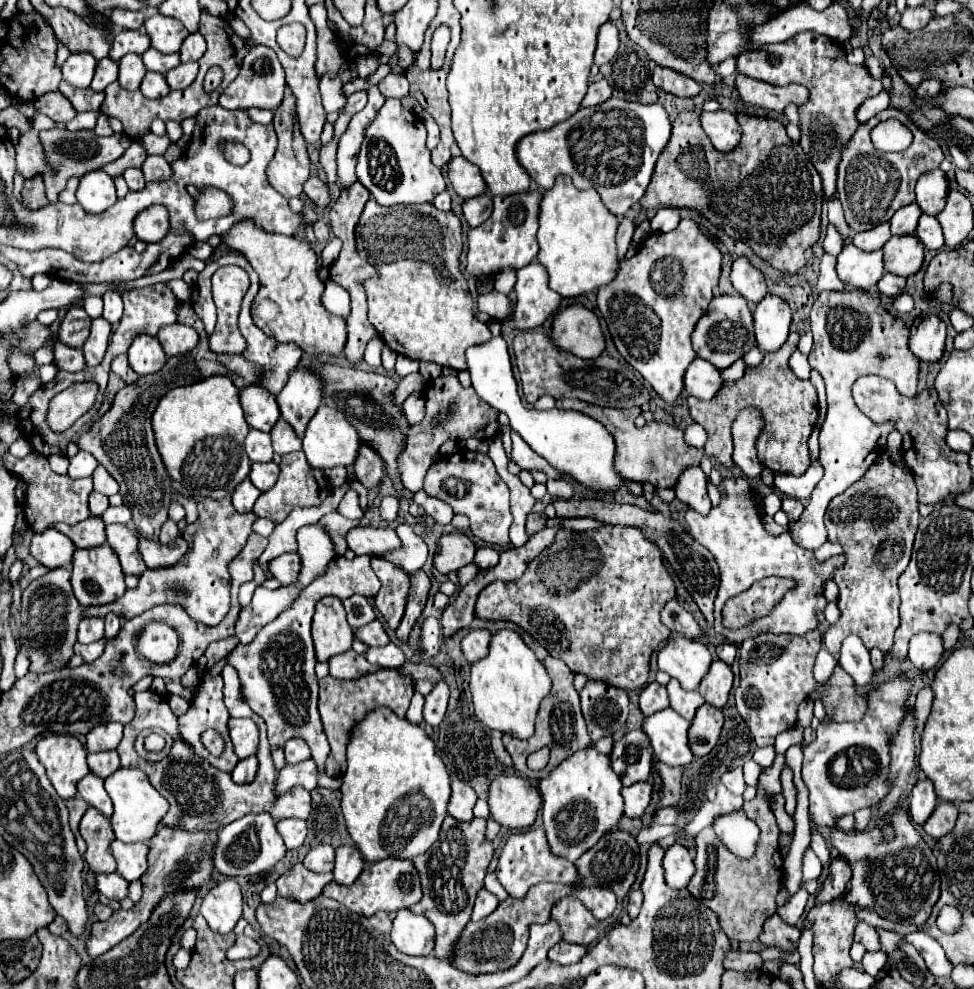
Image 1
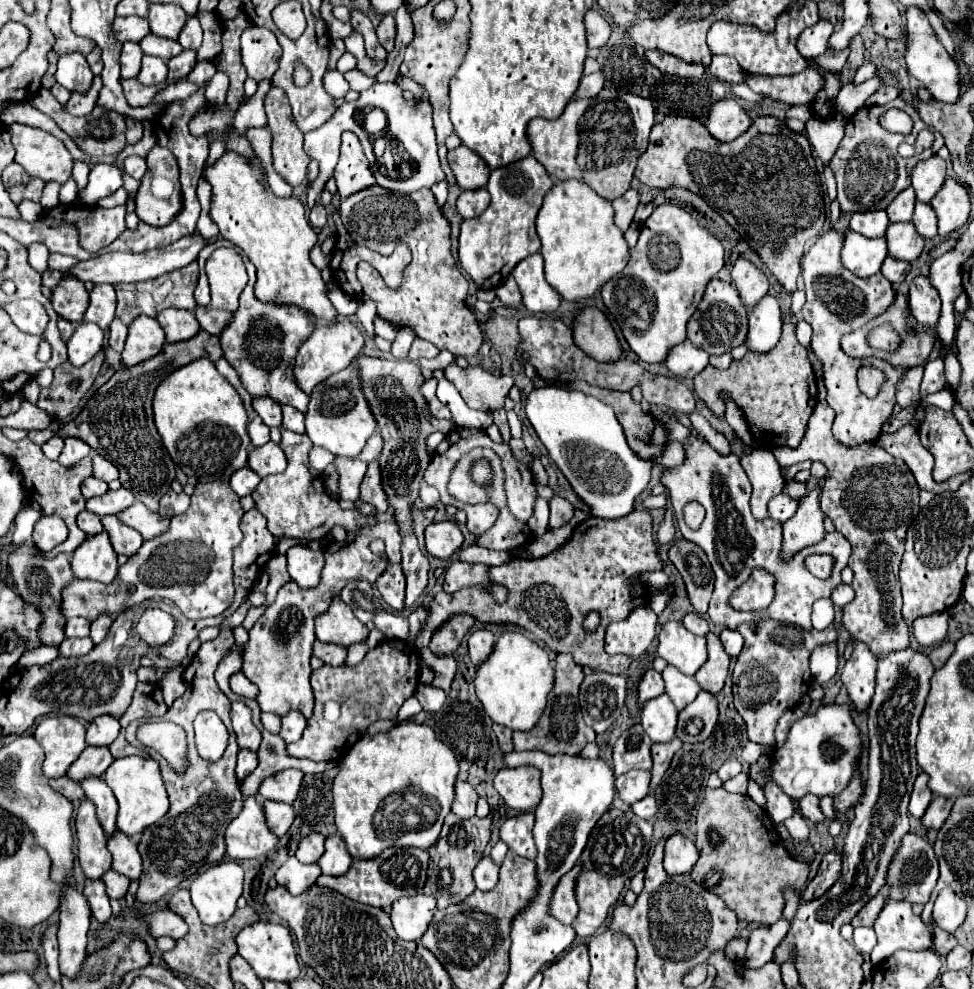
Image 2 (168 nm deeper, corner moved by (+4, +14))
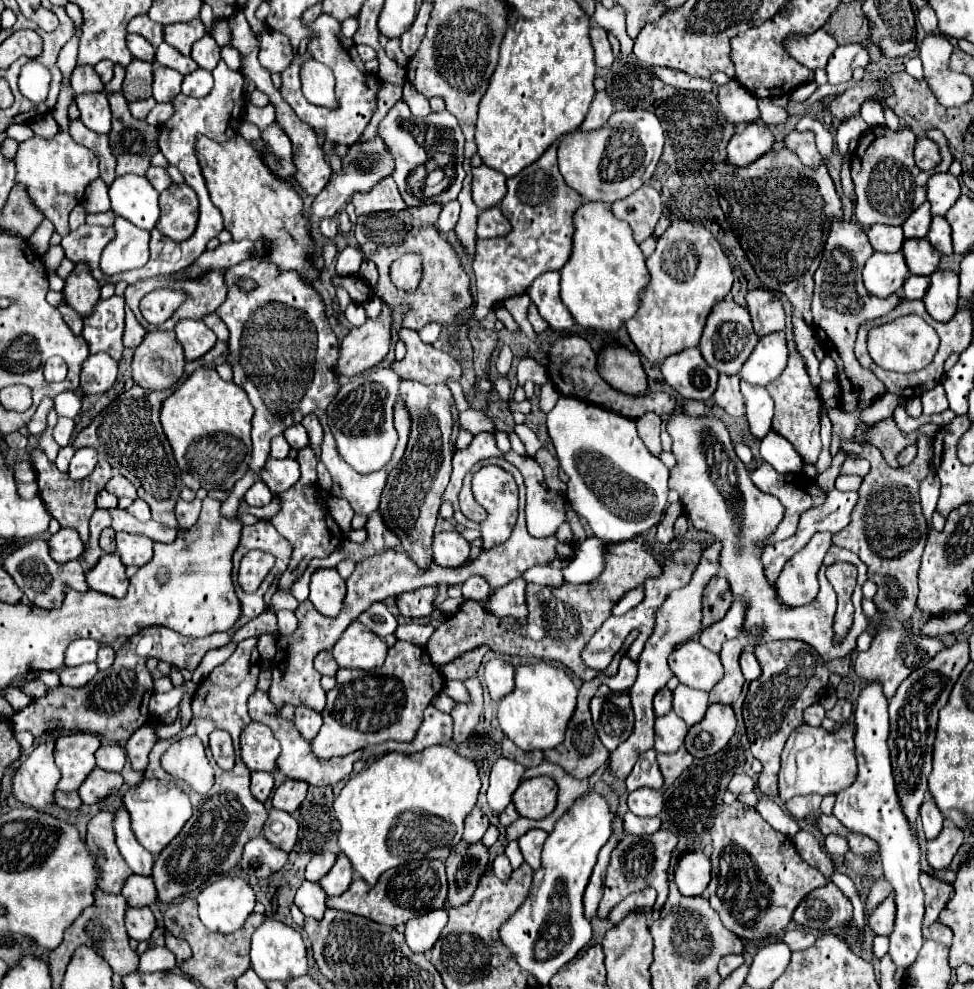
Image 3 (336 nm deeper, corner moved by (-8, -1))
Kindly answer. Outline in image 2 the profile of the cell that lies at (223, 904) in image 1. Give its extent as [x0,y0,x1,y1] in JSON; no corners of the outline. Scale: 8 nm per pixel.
[191,860,243,926]

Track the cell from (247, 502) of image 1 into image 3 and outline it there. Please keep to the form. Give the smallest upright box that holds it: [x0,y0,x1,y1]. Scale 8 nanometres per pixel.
[245,481,273,507]

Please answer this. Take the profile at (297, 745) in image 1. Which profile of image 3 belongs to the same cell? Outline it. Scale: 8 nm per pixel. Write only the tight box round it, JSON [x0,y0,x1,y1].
[295,707,321,741]

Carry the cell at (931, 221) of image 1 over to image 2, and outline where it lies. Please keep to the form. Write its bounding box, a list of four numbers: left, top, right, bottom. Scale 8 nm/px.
[913,202,937,238]

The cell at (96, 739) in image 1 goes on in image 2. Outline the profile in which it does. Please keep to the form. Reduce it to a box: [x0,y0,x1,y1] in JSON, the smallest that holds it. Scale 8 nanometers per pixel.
[87,716,119,746]

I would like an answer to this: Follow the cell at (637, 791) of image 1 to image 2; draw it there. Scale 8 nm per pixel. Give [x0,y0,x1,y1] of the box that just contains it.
[615,770,651,804]

